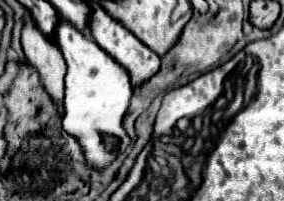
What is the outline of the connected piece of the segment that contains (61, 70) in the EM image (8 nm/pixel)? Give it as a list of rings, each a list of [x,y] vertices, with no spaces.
[[[31,19],[23,27],[23,51],[27,61],[37,69],[41,85],[57,107],[57,113],[63,115],[63,77],[65,77],[65,59],[59,47],[47,41]]]

